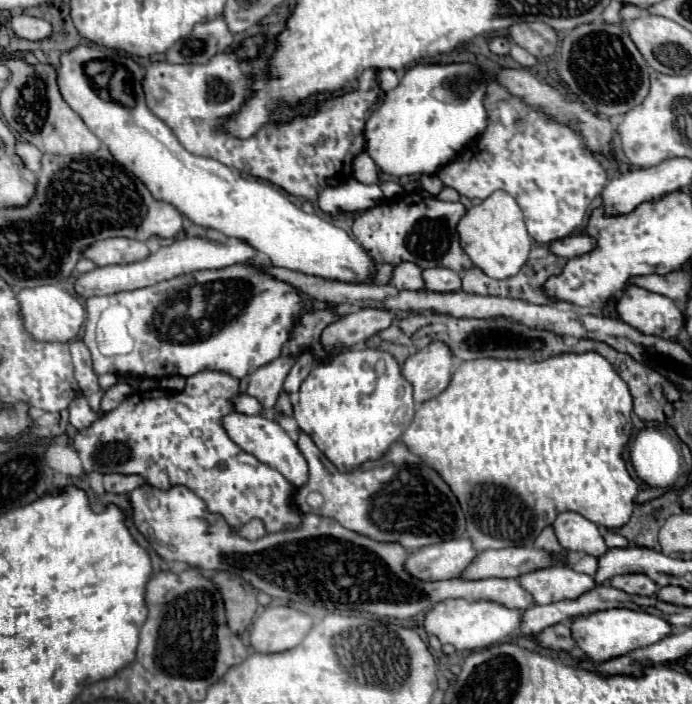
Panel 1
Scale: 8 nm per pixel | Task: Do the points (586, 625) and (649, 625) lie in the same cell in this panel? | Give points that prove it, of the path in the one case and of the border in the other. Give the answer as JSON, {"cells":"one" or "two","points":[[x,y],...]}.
{"cells":"one","points":[[630,630]]}

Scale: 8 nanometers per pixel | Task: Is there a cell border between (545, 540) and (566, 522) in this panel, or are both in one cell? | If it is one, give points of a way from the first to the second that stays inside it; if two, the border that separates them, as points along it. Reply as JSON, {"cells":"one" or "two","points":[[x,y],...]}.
{"cells":"two","points":[[552,527],[554,529],[554,534],[556,535],[558,542],[562,545],[562,548],[564,548],[566,553]]}

